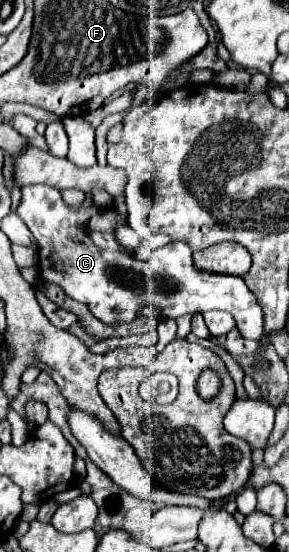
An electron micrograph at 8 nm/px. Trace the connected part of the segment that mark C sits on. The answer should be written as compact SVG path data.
M44 184L22 186L22 200L16 212L24 220L24 224L32 230L32 234L40 244L38 256L40 256L42 278L62 286L70 298L86 304L90 312L106 324L132 322L138 316L156 316L156 312L158 318L178 318L188 312L204 314L208 310L226 310L234 316L236 328L244 338L262 340L266 336L262 308L256 302L256 296L244 284L244 280L226 274L202 274L192 266L192 250L186 242L170 242L168 246L152 252L150 262L138 262L134 260L132 254L126 254L116 242L114 232L118 228L118 214L112 208L100 208L94 202L84 200L80 210L72 210L70 206L64 204L60 190Z

